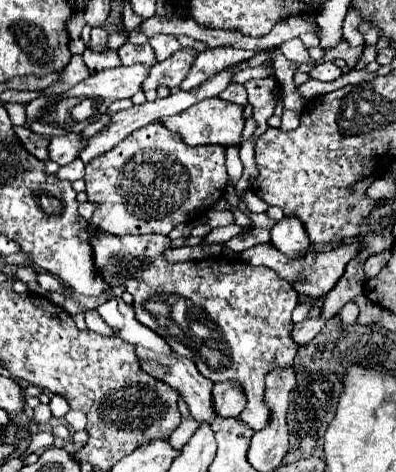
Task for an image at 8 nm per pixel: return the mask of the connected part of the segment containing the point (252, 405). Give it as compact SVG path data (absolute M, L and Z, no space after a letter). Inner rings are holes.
M99 231L95 239L91 239L91 245L95 251L95 261L101 263L105 275L109 277L115 273L115 281L123 283L135 297L133 307L137 319L153 329L159 337L163 337L177 355L191 359L203 377L211 379L213 383L227 379L239 381L247 395L247 407L239 419L245 421L253 431L263 429L269 421L269 411L263 405L265 373L273 367L289 367L295 359L295 353L299 351L299 345L291 341L291 313L297 307L297 291L291 287L291 283L281 279L269 267L249 267L239 263L227 265L221 261L223 257L169 265L159 257L159 253L163 253L169 245L169 237L165 235L117 237ZM223 269L231 271L221 273ZM159 297L163 297L161 305ZM177 299L195 301L195 307L203 309L207 319L219 327L221 337L217 339L215 333L209 333L207 327L197 325L193 321L191 309L187 309L183 321L177 319L175 311L171 311L171 305Z

